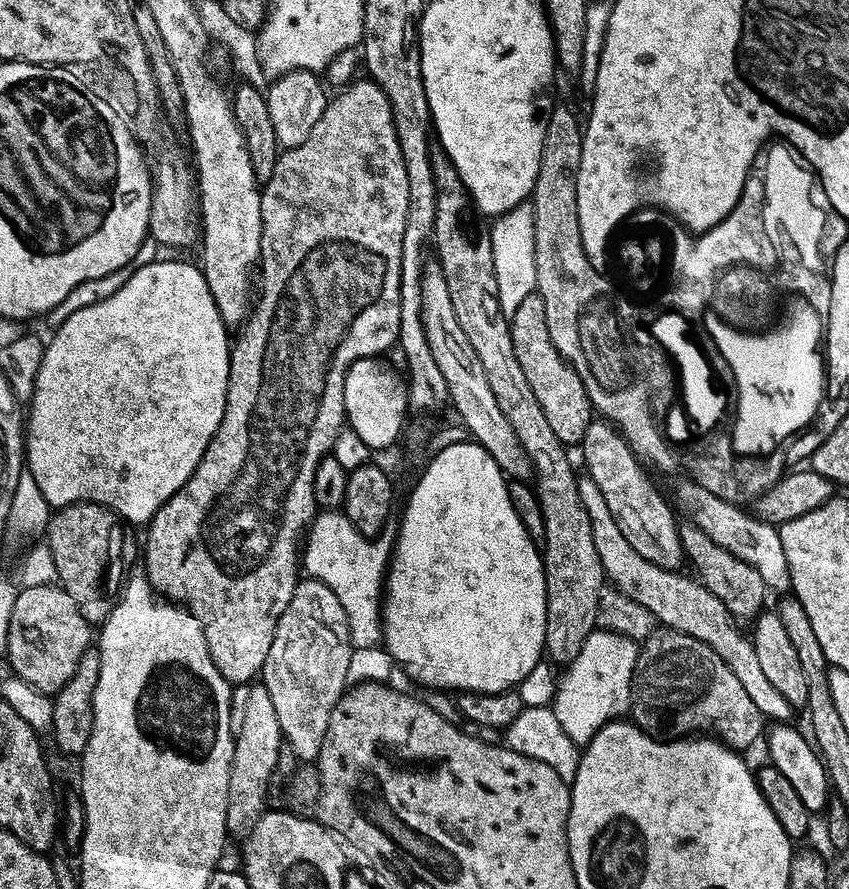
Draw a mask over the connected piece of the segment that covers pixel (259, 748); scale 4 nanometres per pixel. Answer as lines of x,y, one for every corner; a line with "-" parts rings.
263,686
253,687
242,732
234,739
236,753
230,774
228,830
233,837
246,838
269,807
268,787
278,766
280,748
286,742
282,734
282,726
278,726
278,714
274,710
274,702
270,702
270,694

